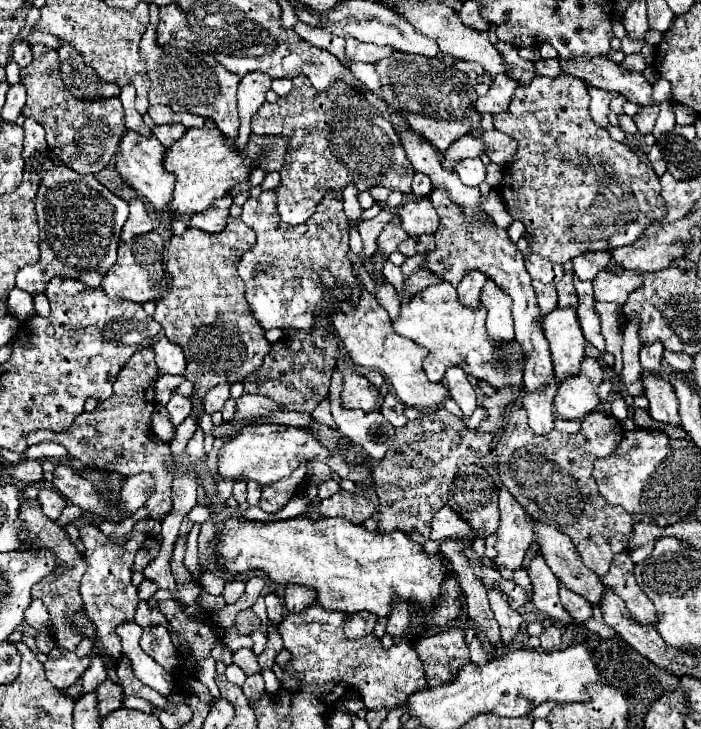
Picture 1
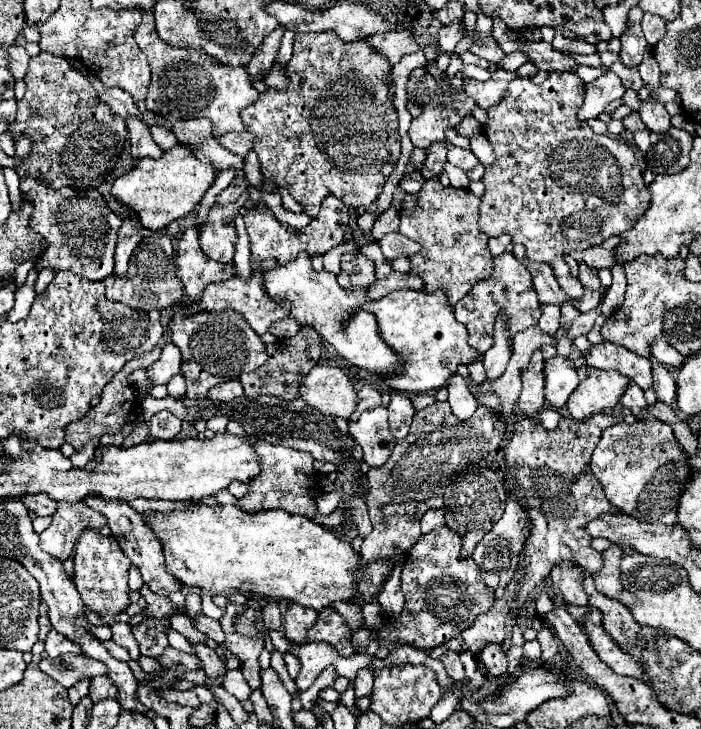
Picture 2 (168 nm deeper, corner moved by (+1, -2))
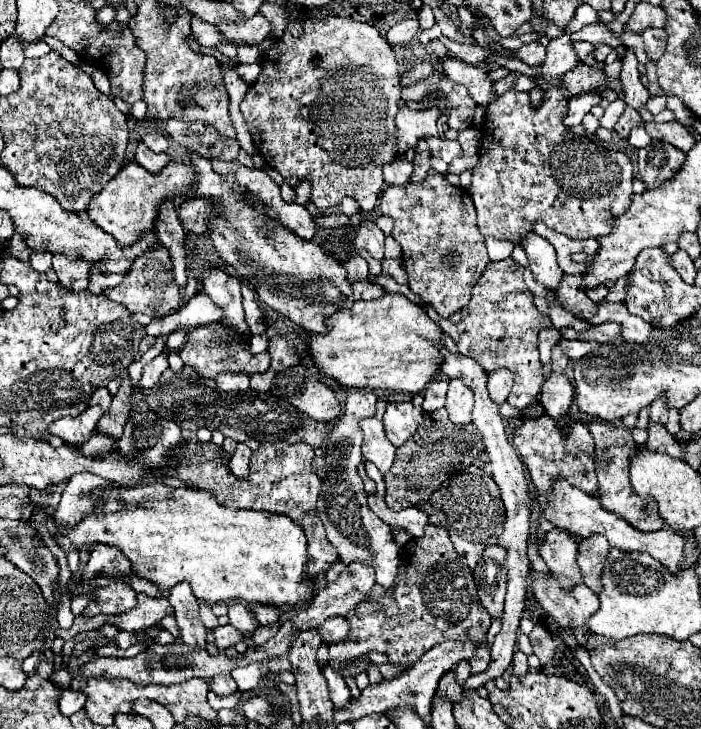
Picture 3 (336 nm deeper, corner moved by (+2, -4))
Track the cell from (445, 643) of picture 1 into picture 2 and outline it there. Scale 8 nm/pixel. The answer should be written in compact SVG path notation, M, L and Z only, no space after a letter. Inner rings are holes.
M447 650L441 658L439 658L447 670L447 674L455 680L455 682L461 682L465 678L465 672L463 672L463 664L459 660L459 654L455 650Z

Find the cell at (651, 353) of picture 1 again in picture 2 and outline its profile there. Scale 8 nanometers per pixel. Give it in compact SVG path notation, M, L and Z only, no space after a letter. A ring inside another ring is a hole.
M653 362L653 390L657 392L657 400L661 400L665 404L671 404L675 398L673 372L659 362Z

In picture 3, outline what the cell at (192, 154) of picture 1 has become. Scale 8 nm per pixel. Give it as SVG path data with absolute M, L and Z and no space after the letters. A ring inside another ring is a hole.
M130 162L122 166L122 170L106 182L106 186L90 200L90 206L86 208L86 214L90 220L94 220L102 230L106 230L110 236L116 238L118 246L130 246L136 242L138 234L142 230L150 230L156 222L158 204L172 198L174 194L188 194L196 174L190 166L180 162L170 162L162 174L150 174L140 164Z

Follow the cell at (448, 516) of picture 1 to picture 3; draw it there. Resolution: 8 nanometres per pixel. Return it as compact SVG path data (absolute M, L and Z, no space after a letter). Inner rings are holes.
M368 496L368 506L382 522L386 522L388 526L396 530L406 530L412 538L420 538L424 534L424 526L428 524L426 512L412 508L412 506L406 510L394 512L394 510L388 510L386 502L378 496Z

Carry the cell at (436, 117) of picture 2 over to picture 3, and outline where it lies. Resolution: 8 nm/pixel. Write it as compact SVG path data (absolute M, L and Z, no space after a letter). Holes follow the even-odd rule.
M407 106L399 109L396 118L396 154L415 148L419 140L427 136L439 137L437 121L440 117L436 106L427 110L412 110Z

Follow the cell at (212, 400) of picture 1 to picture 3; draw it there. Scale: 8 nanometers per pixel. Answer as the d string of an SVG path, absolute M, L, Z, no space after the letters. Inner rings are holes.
M224 372L224 374L218 374L216 376L216 384L218 384L218 390L248 390L250 386L250 378L248 374L238 374L238 372Z

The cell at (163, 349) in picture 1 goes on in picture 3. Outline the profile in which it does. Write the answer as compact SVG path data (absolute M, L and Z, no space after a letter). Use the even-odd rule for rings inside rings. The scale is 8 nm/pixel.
M160 354L156 356L152 362L148 362L142 370L142 378L140 378L140 388L152 388L154 384L158 384L160 374L168 368L168 354Z

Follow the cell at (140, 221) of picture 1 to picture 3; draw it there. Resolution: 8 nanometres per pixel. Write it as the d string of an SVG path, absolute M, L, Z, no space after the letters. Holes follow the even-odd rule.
M95 264L90 273L88 290L93 294L102 294L110 286L118 286L122 282L122 274L102 274L99 271L99 265Z

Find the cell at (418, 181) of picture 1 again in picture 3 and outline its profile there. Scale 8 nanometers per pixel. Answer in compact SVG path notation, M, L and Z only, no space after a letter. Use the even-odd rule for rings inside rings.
M396 156L394 162L390 162L388 166L382 166L384 170L384 180L386 184L406 184L410 182L410 174L412 174L412 162L408 162L404 156Z

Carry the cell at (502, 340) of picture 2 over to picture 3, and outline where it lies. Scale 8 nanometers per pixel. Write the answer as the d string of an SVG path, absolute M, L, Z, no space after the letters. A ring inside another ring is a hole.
M496 370L494 374L490 374L488 392L490 392L490 398L496 404L506 402L508 394L510 394L510 388L512 388L512 374L510 374L510 370Z

